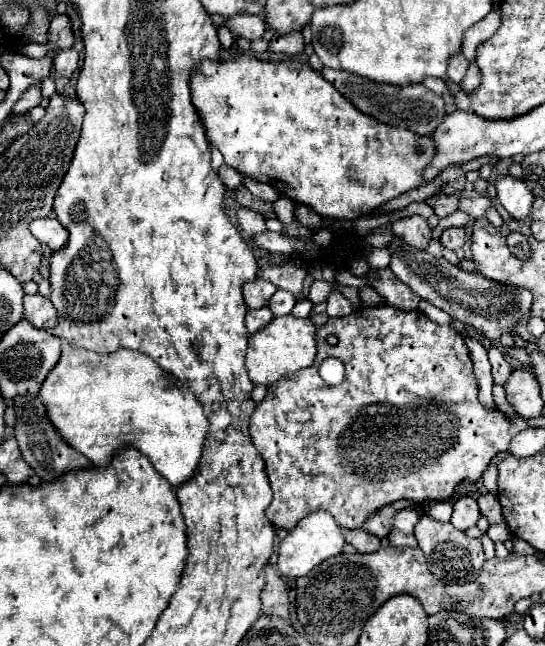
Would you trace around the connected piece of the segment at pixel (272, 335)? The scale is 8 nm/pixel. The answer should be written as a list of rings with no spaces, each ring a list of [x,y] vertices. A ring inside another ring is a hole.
[[[282,316],[274,318],[266,328],[252,334],[246,350],[246,370],[254,384],[272,386],[280,378],[292,376],[302,368],[314,364],[316,358],[316,326],[310,318],[294,318]]]

